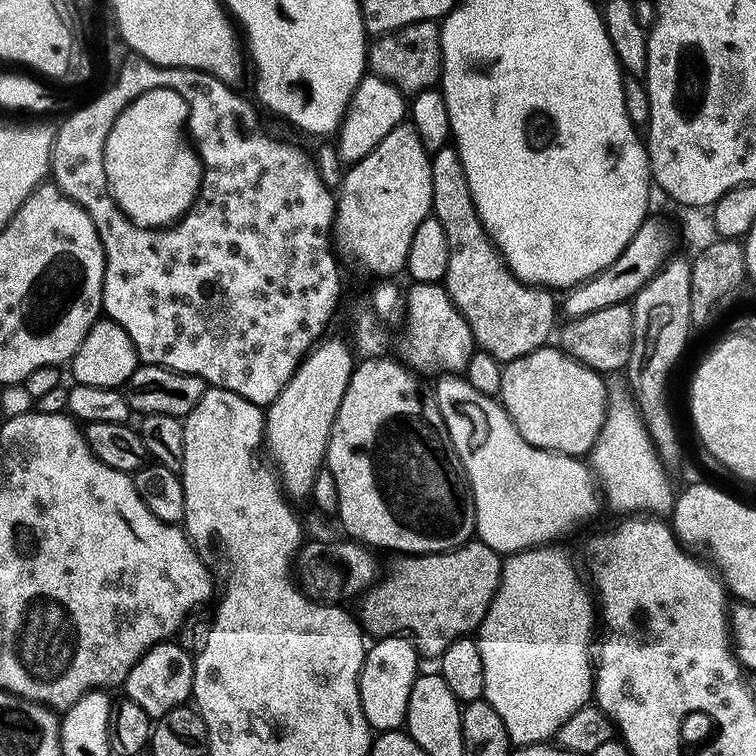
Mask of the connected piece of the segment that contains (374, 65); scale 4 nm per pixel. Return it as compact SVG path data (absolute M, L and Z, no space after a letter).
M423 20L408 24L396 32L375 37L368 45L368 63L371 75L381 76L399 92L415 94L436 88L442 71L442 46L440 45L440 24L434 20Z

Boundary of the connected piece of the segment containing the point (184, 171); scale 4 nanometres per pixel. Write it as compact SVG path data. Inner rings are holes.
M150 92L142 96L116 124L108 142L108 200L124 222L156 224L180 214L192 200L198 164L188 134L186 106L180 94Z

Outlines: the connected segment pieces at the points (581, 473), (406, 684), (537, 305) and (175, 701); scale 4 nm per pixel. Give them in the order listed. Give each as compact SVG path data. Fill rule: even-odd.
M443 373L437 380L435 386L433 385L432 393L436 398L436 405L439 413L442 414L443 421L446 422L447 433L450 434L451 444L455 448L455 453L458 454L460 464L464 468L465 476L469 482L469 488L472 491L472 498L475 502L475 535L477 539L483 541L484 544L490 546L501 556L509 556L514 552L522 552L528 548L543 547L551 543L556 536L562 536L570 528L576 524L590 519L598 510L600 504L602 506L602 498L598 487L598 482L595 478L595 473L591 467L579 457L566 456L558 452L548 452L543 448L532 447L520 434L517 432L517 427L514 422L506 414L503 405L493 396L482 394L476 390L474 386L470 386L468 381L461 375L453 373Z
M407 635L386 636L364 654L364 665L360 671L360 701L362 714L366 714L368 727L377 733L394 732L404 728L406 706L410 706L410 686L414 686L421 671L421 657L415 643Z
M442 147L431 153L430 159L431 215L442 222L446 243L450 245L450 262L446 262L442 283L462 318L466 318L476 348L498 361L507 362L545 347L549 343L548 335L553 335L558 324L558 300L552 297L555 295L543 286L525 284L508 269L508 263L482 226L455 147Z
M155 644L138 658L138 662L134 662L134 666L130 666L130 674L126 674L122 685L123 695L140 706L153 721L158 721L170 714L170 710L187 705L192 700L195 669L193 653L183 644Z

